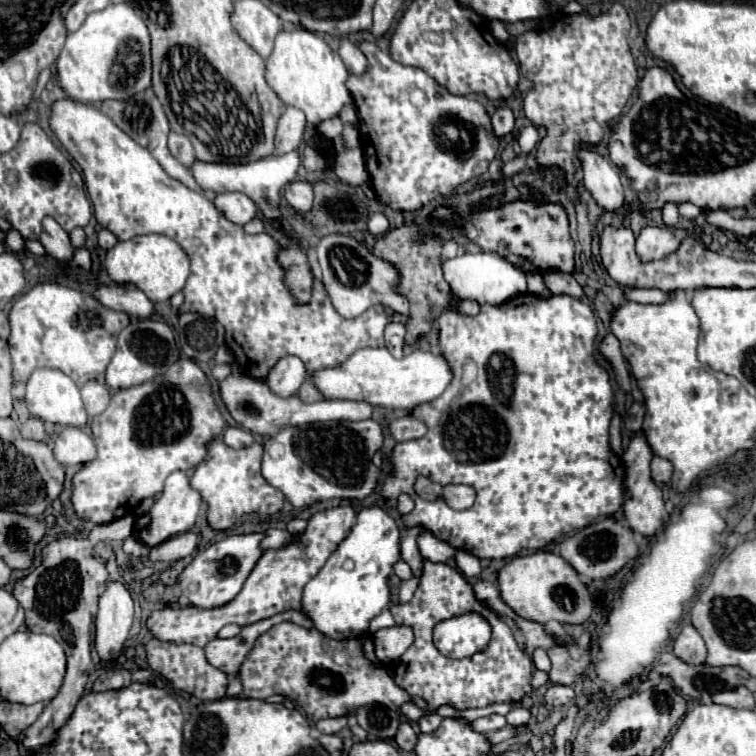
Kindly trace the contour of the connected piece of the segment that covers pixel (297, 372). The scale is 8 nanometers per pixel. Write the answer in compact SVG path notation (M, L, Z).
M283 357L279 359L273 369L267 375L267 385L273 393L279 393L281 397L291 397L291 393L297 393L301 383L305 381L305 365L299 357Z

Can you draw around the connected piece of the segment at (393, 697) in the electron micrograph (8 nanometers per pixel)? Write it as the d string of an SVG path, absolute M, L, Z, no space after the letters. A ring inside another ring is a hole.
M289 621L257 637L253 649L241 663L239 677L245 697L267 699L273 693L285 695L293 699L311 721L355 715L359 707L369 703L399 709L413 699L411 693L393 681L389 671L375 657L373 639L369 635L335 641L321 635L317 629L305 629Z

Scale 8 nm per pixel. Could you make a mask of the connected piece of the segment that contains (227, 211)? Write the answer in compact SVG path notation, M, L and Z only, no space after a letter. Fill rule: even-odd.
M217 193L213 205L235 225L245 225L257 217L255 203L243 193Z

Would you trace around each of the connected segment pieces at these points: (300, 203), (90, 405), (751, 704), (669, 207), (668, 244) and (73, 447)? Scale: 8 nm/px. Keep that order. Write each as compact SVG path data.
M293 181L285 187L285 199L295 211L309 211L313 207L313 187L307 181Z
M87 381L81 387L81 397L83 397L83 405L85 405L89 417L103 413L111 401L107 385L101 385L99 381Z
M735 687L729 691L719 691L713 695L713 703L721 703L727 707L743 707L743 709L755 709L755 697L747 687Z
M666 203L662 208L663 222L667 226L675 226L680 218L678 205L675 203Z
M645 227L637 237L637 253L643 261L669 257L675 249L679 249L679 239L669 227Z
M65 427L65 431L55 439L53 455L61 465L81 465L95 459L93 439L79 427Z

